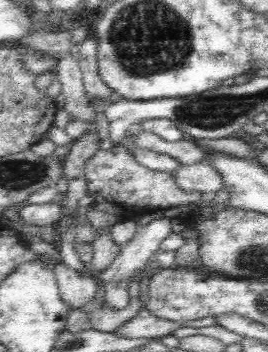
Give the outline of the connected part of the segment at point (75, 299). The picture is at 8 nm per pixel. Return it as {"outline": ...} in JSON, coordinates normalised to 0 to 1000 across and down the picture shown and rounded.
{"outline":[[[228,736],[209,739],[198,761],[231,852],[265,875],[343,861],[358,835],[362,798],[317,773],[280,767]]]}

